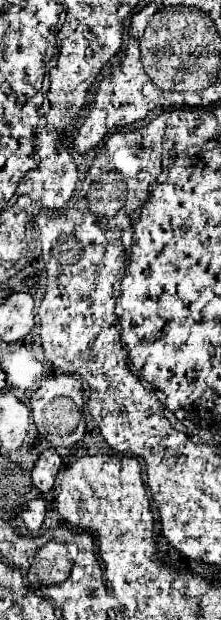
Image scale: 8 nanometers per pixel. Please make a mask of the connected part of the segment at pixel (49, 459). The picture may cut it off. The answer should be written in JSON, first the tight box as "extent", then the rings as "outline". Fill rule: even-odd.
{"extent":[31,449,61,493],"outline":[[[47,449],[39,455],[39,459],[35,461],[31,477],[33,477],[35,487],[41,493],[51,491],[51,487],[55,483],[55,477],[59,473],[59,467],[61,467],[61,457],[55,453],[55,449]]]}

